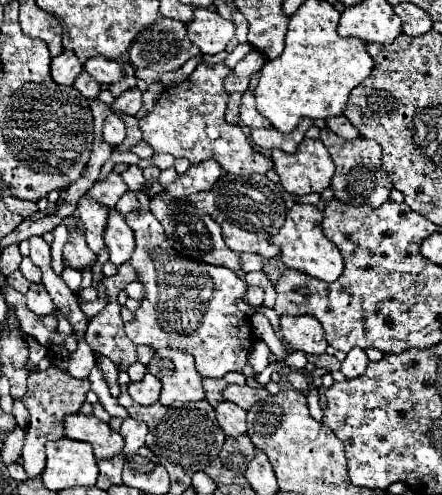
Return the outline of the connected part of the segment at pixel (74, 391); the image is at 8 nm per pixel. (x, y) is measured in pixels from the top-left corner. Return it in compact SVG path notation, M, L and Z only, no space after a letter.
M49 367L47 371L33 371L29 375L27 393L21 399L23 405L29 411L29 427L25 435L25 443L21 449L21 465L29 479L39 477L45 469L45 443L57 441L63 437L63 419L71 413L77 413L79 407L85 401L85 395L89 391L89 381L73 379L67 371L59 371L55 367Z

